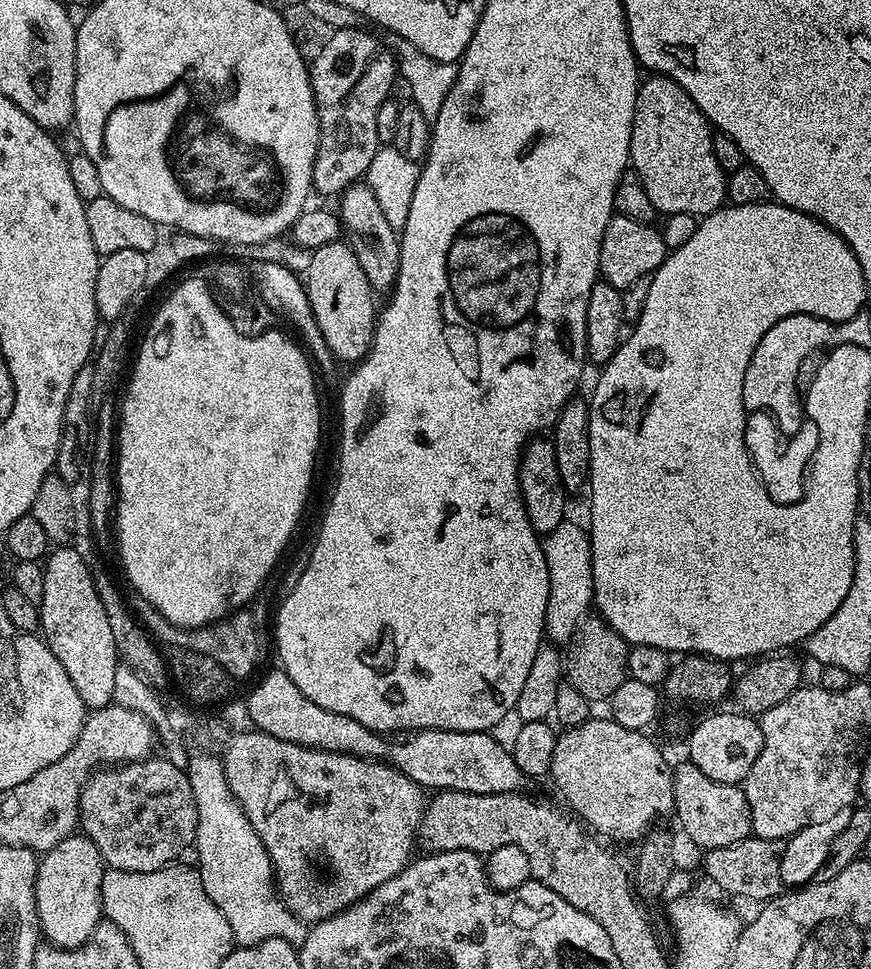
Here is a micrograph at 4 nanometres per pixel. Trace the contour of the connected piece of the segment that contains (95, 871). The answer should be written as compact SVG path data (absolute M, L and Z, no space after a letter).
M86 835L67 836L39 857L36 866L36 917L43 939L55 948L77 948L102 922L102 878L106 863Z

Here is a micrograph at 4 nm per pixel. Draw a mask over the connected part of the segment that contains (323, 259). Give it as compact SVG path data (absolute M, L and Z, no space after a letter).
M343 239L332 240L315 249L309 256L312 257L308 260L306 287L310 306L313 307L326 346L337 361L359 362L370 350L376 333L378 303L370 282L366 274L362 274L362 266L358 266L354 250Z

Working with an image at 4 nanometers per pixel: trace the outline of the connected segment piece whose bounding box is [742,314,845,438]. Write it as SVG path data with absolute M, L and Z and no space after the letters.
M794 314L780 319L762 336L743 375L742 398L745 411L771 413L783 437L793 436L804 419L802 394L798 392L800 374L806 361L817 351L844 345L844 325L840 321L820 319L814 315Z

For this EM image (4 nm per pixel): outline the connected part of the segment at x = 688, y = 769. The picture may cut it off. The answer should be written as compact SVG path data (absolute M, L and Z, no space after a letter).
M690 762L676 764L672 769L674 786L674 817L680 828L700 847L700 850L734 846L752 836L750 806L746 802L743 787L738 784L714 782L714 778L702 774L698 766Z

